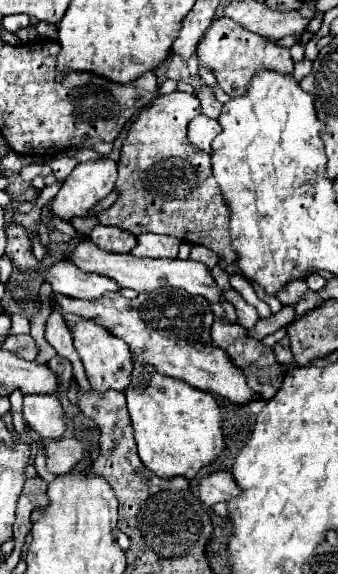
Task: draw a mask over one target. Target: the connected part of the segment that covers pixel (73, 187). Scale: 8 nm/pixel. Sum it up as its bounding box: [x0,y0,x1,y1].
[53,158,117,220]

